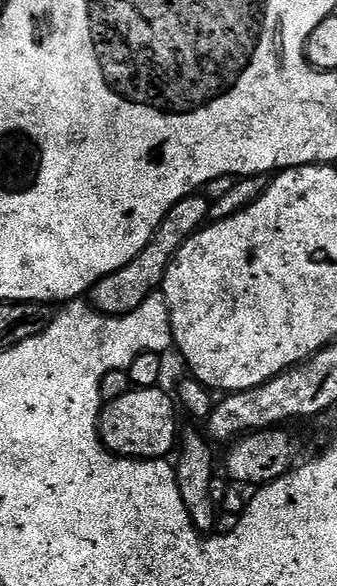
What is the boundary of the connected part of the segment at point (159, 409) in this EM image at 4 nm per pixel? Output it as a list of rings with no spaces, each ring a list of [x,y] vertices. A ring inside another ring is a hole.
[[[131,388],[120,399],[105,402],[102,415],[98,419],[98,435],[106,449],[117,457],[165,457],[175,452],[180,440],[178,417],[174,414],[174,401],[162,390]]]

